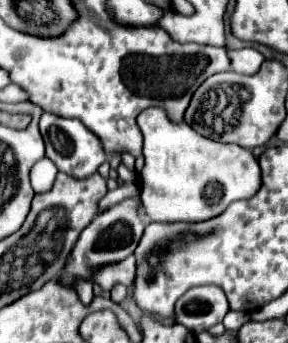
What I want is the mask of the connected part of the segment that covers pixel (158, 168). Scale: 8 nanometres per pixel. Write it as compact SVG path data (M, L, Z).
M149 107L137 117L143 133L145 167L141 171L141 205L149 221L199 223L221 215L227 205L253 197L261 187L261 169L249 149L211 141L187 123L175 123L163 107Z

